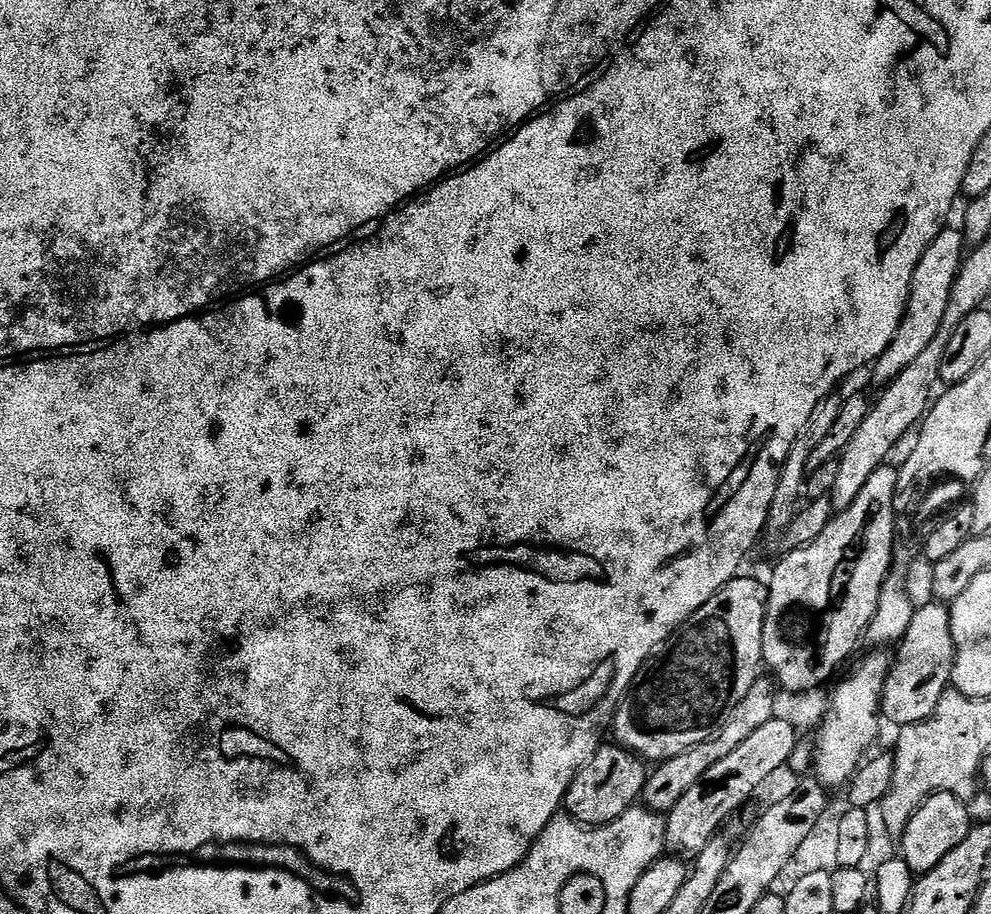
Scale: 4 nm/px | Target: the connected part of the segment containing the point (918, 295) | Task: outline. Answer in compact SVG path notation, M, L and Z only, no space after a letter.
M945 227L936 235L934 242L930 242L914 270L908 308L898 326L898 334L894 334L894 342L890 342L888 349L874 365L878 379L884 380L883 382L895 380L914 363L918 354L922 354L922 350L926 350L926 346L930 346L930 342L934 342L934 338L940 332L942 318L946 318L946 306L950 302L952 287L965 259L966 241L959 227Z

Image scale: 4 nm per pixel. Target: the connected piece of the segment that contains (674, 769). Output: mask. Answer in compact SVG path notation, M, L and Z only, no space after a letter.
M767 679L756 680L754 686L750 686L750 694L746 694L746 698L738 702L738 710L730 714L730 722L726 722L726 726L714 739L702 742L678 754L678 758L663 760L649 771L648 781L644 784L643 807L655 814L666 814L674 810L674 806L678 806L679 800L682 799L682 794L686 794L690 786L698 783L702 774L710 770L710 766L722 762L722 758L727 758L733 750L738 750L738 746L742 746L742 742L750 738L750 734L756 733L761 726L766 726L766 722L770 722L777 715L776 692L778 693L778 688L771 679L768 679L769 681Z

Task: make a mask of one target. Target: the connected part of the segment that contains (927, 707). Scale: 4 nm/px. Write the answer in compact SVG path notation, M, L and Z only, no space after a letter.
M931 602L912 613L910 630L895 649L896 660L891 661L884 693L880 699L883 719L897 726L922 724L941 707L944 691L952 683L952 667L956 661L956 643L952 637L952 614L944 602Z

